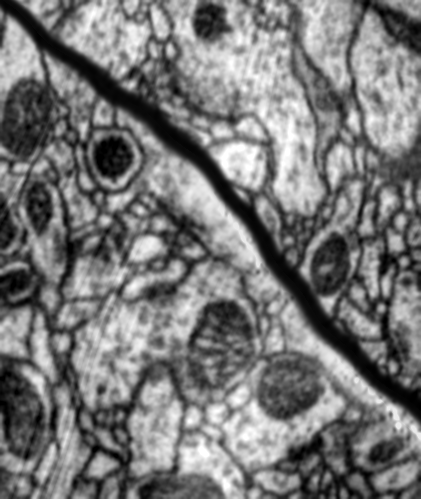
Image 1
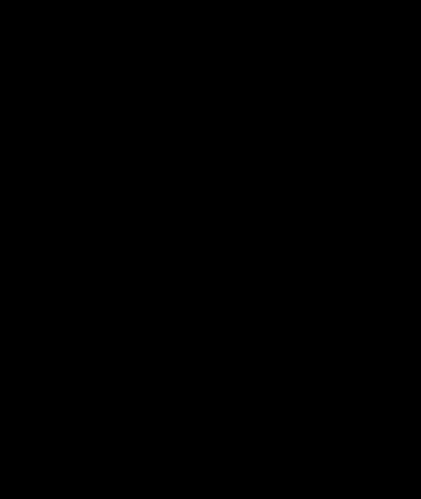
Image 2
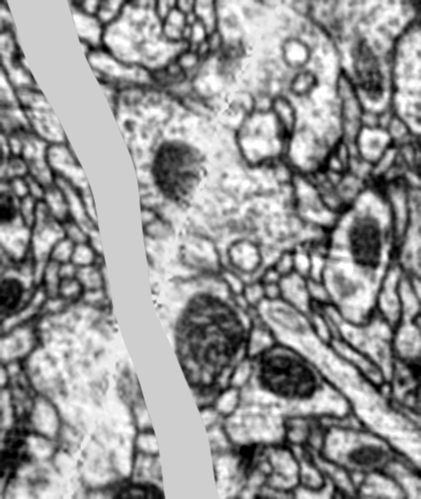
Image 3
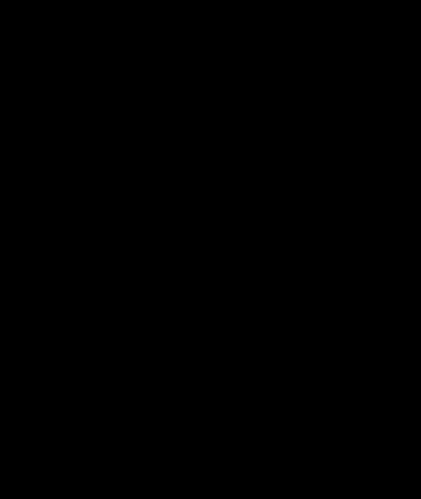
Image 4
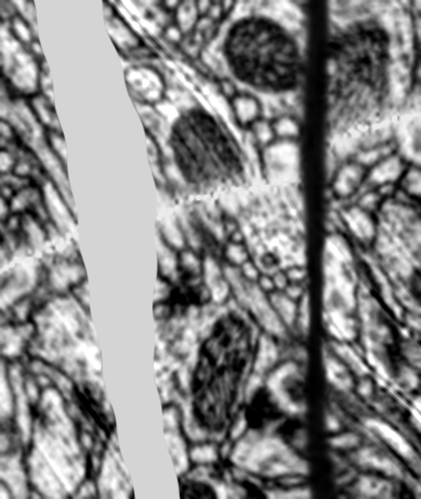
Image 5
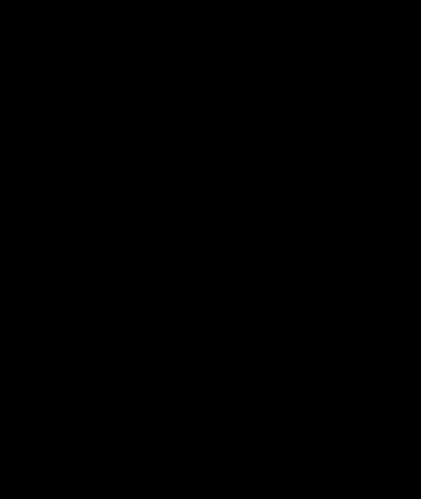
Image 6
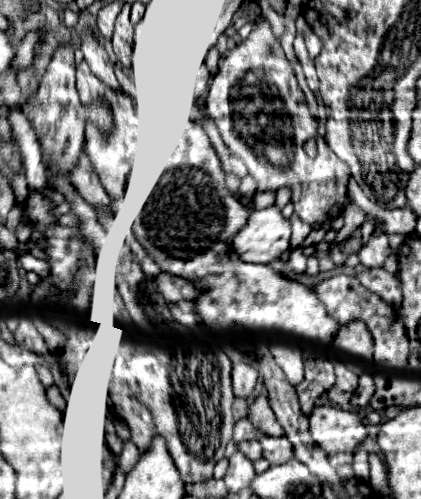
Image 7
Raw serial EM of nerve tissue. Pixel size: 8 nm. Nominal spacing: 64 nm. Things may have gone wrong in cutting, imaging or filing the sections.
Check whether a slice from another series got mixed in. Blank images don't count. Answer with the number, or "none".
none

